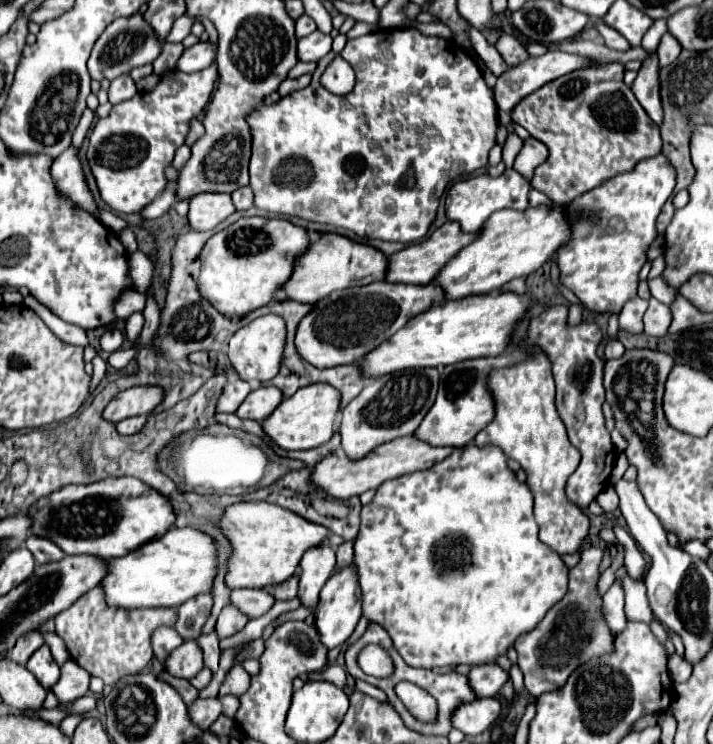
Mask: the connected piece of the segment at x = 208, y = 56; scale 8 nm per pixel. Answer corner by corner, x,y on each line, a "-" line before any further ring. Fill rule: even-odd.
199,42
183,52
181,60
177,62
177,68
183,72
197,72
211,66
215,62
215,56
217,56
217,44

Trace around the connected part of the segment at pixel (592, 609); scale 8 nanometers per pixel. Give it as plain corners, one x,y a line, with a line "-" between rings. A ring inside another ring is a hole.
601,548
581,550
579,564
569,570
569,588
563,600
557,602
533,630
521,634
515,642
519,666
525,676
525,688
533,698
539,698
543,692
559,690
577,666
593,656
613,650
613,632
601,618
601,598
597,594
601,558

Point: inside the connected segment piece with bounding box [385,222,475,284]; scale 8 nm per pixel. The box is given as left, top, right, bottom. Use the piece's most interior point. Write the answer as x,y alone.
417,264

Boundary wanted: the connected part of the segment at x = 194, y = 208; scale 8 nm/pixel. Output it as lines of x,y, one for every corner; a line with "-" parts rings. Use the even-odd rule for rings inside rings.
195,194
189,202
189,226
193,230
213,230
219,222
235,212
229,194

